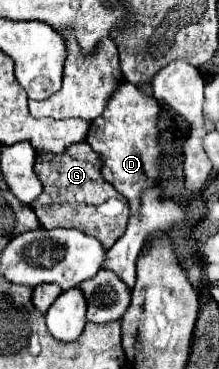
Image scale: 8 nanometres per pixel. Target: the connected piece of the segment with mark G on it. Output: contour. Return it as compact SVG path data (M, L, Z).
M78 143L66 151L66 155L38 155L34 171L38 179L44 185L42 195L34 201L32 209L38 215L38 221L46 229L54 227L74 227L82 233L96 237L104 249L110 249L126 231L128 225L128 213L120 213L118 217L106 217L98 213L98 207L106 203L110 197L118 197L120 193L102 179L100 173L102 161L94 151L88 147L88 143Z

